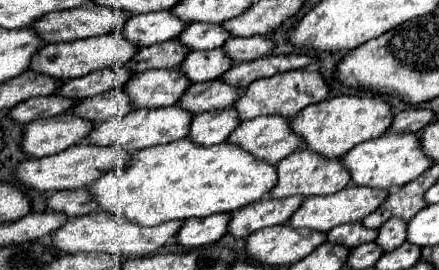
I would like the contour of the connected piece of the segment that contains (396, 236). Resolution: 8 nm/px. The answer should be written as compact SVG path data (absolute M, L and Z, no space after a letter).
M391 218L381 224L375 242L379 244L379 248L383 248L383 252L391 252L405 242L405 224L407 222L401 218Z

